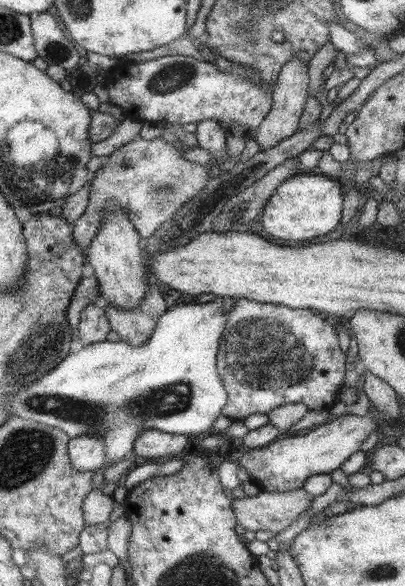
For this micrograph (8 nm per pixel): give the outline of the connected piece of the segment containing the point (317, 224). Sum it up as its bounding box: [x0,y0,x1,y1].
[261,172,341,242]

